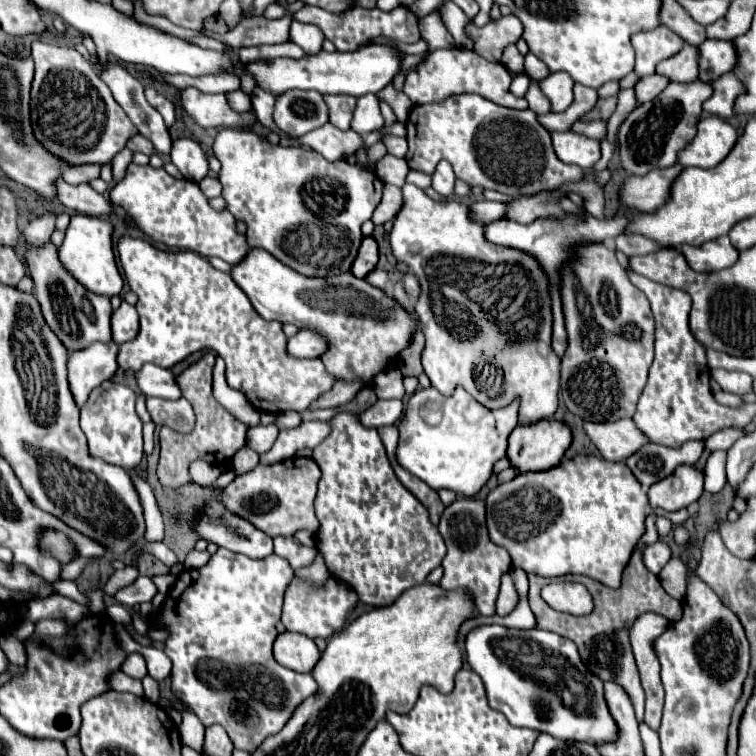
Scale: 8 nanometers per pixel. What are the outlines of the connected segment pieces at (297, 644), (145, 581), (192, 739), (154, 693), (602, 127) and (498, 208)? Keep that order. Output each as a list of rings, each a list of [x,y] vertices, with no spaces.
[[[285,631],[277,637],[273,655],[283,667],[289,667],[297,673],[311,673],[321,657],[313,639],[291,631]]]
[[[139,575],[137,581],[135,581],[133,585],[129,585],[129,587],[123,587],[123,589],[115,595],[115,599],[121,604],[133,608],[136,604],[150,602],[155,595],[157,595],[157,587],[155,587],[155,583],[153,583],[152,579]]]
[[[183,711],[183,723],[179,725],[179,735],[183,745],[201,751],[203,749],[203,735],[205,735],[205,727],[203,723],[195,717],[195,713],[191,711]]]
[[[146,675],[142,680],[144,696],[152,702],[158,702],[160,699],[159,683],[149,675]]]
[[[585,119],[575,121],[571,125],[571,131],[585,135],[585,137],[591,137],[595,141],[603,141],[607,135],[607,121],[585,121]]]
[[[479,201],[471,205],[471,217],[481,223],[491,223],[495,219],[501,219],[505,213],[507,213],[507,205],[495,201]]]

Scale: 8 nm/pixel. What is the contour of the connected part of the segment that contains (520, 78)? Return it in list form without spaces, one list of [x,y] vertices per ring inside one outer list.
[[[519,73],[519,75],[513,77],[513,81],[511,81],[511,91],[513,91],[517,97],[525,97],[527,87],[529,87],[529,79],[527,79],[525,73]]]

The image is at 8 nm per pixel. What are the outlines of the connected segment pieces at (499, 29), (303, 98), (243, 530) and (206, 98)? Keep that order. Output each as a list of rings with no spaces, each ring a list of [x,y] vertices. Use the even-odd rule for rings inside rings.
[[[515,15],[501,17],[497,21],[489,21],[485,27],[467,27],[467,35],[475,41],[475,51],[487,61],[501,61],[503,49],[509,43],[517,43],[523,35],[523,25]]]
[[[289,89],[277,95],[273,121],[285,135],[303,137],[327,123],[327,105],[323,105],[323,95],[301,89]]]
[[[217,499],[209,501],[199,523],[195,527],[199,537],[217,543],[235,553],[243,553],[253,559],[263,559],[273,553],[273,539],[265,533],[259,533],[253,525],[239,517],[231,517]]]
[[[193,87],[181,91],[181,105],[199,127],[251,127],[257,121],[255,111],[237,113],[231,109],[227,95],[207,95]]]

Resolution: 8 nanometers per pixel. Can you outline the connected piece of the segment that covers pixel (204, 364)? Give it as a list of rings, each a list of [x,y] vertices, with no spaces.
[[[207,353],[201,361],[193,363],[191,367],[185,369],[181,374],[176,376],[182,396],[189,398],[189,402],[197,413],[197,423],[193,433],[189,435],[179,435],[169,427],[162,427],[159,433],[160,442],[160,458],[157,466],[157,476],[161,485],[165,487],[181,487],[187,481],[191,481],[189,475],[189,465],[195,459],[203,459],[211,465],[219,465],[223,461],[229,461],[243,445],[245,445],[245,437],[247,437],[247,425],[241,423],[239,419],[235,419],[221,403],[217,403],[217,399],[211,393],[211,371],[215,365],[215,357],[211,353]]]

